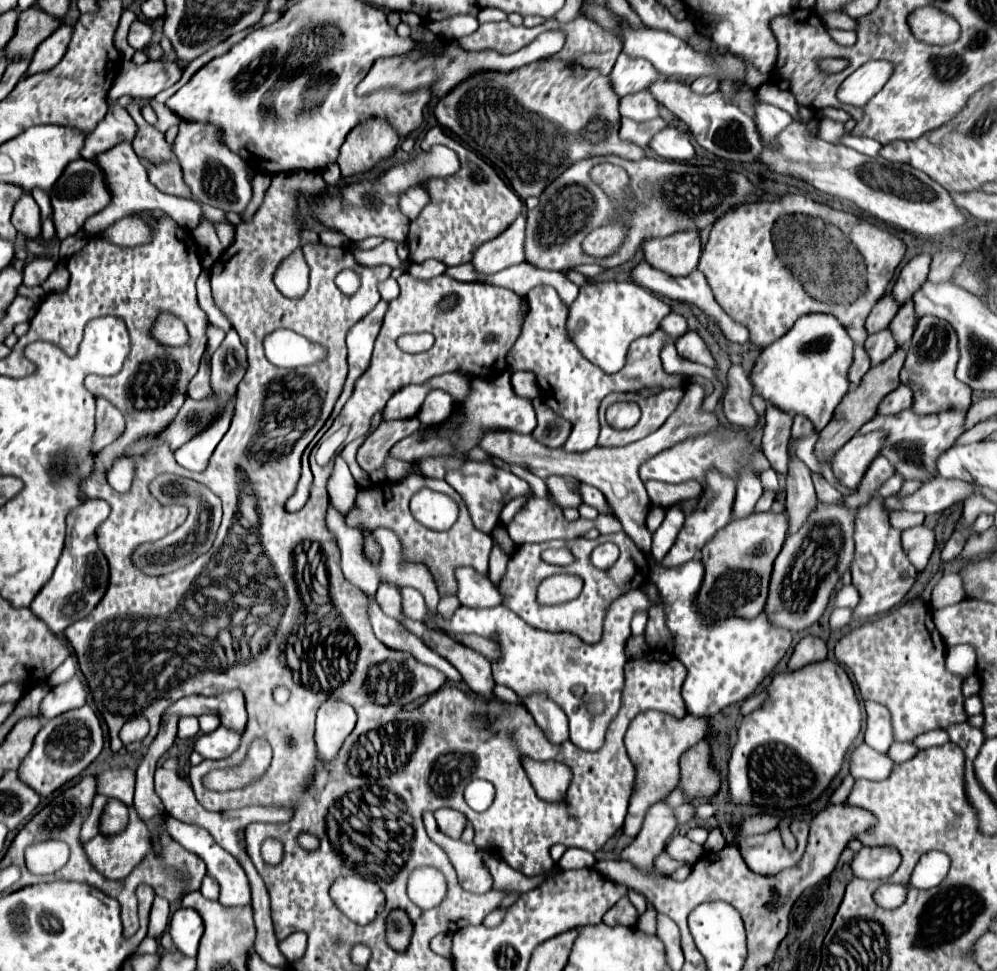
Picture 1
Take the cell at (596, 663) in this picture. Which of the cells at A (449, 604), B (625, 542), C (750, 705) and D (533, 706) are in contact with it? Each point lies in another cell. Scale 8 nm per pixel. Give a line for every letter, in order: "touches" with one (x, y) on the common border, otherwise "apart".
A: touches (450, 616)
B: touches (569, 631)
C: apart
D: touches (556, 703)

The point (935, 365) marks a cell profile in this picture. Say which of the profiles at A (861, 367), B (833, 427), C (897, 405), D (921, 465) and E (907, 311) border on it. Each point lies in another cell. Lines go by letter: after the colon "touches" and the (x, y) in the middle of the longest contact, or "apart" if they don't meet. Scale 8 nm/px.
A: apart
B: touches (903, 365)
C: touches (912, 391)
D: touches (937, 413)
E: touches (913, 332)

